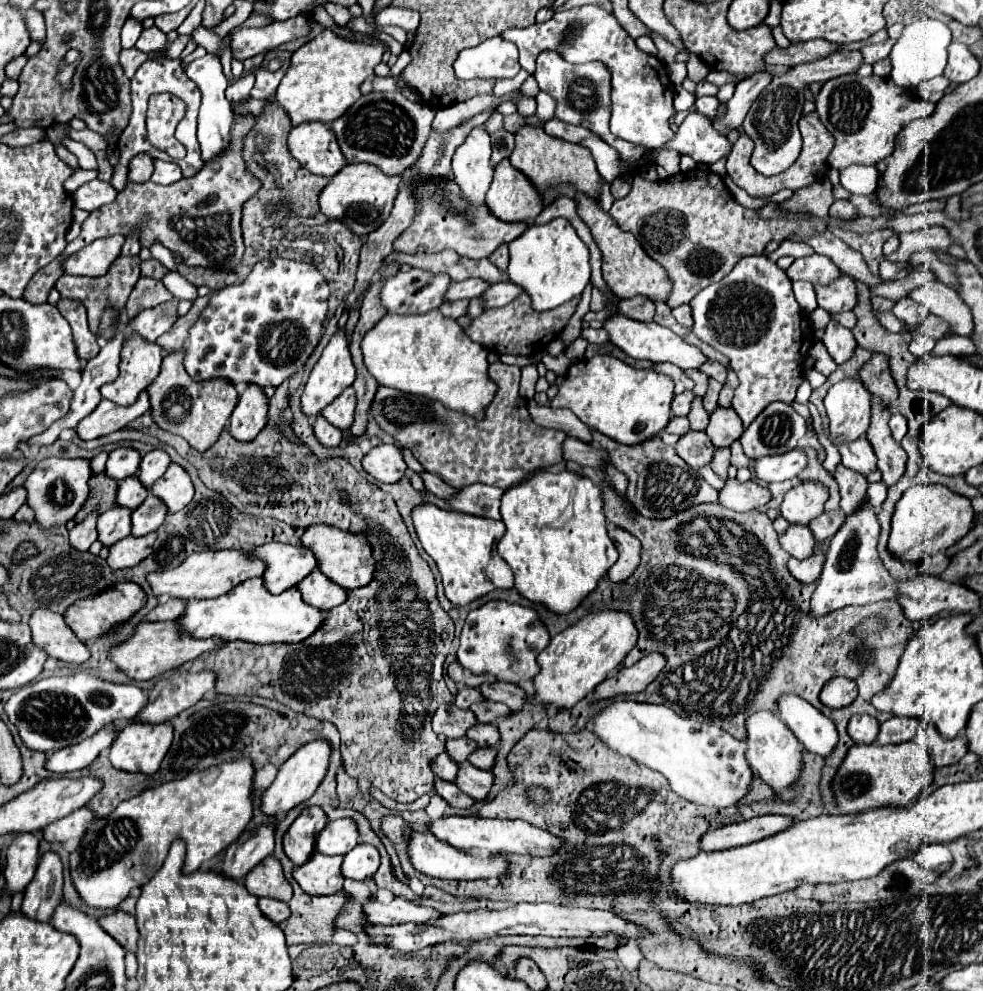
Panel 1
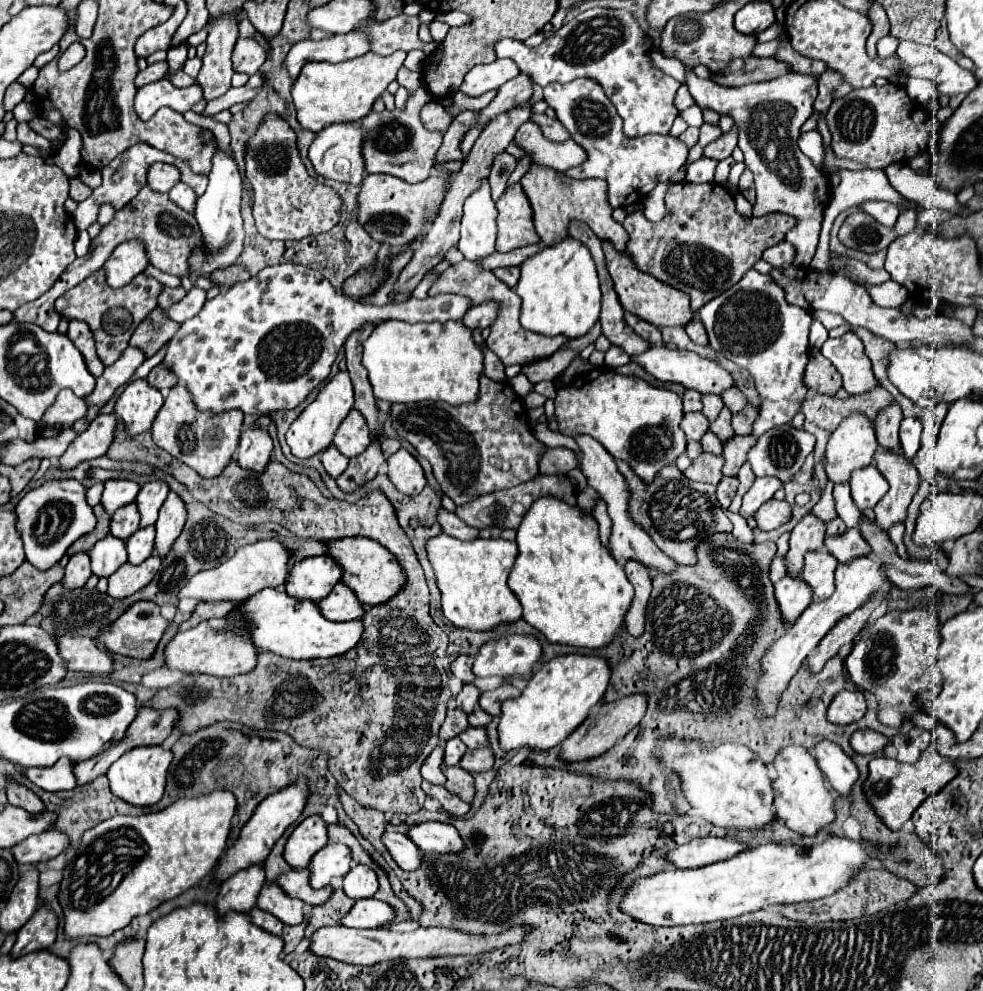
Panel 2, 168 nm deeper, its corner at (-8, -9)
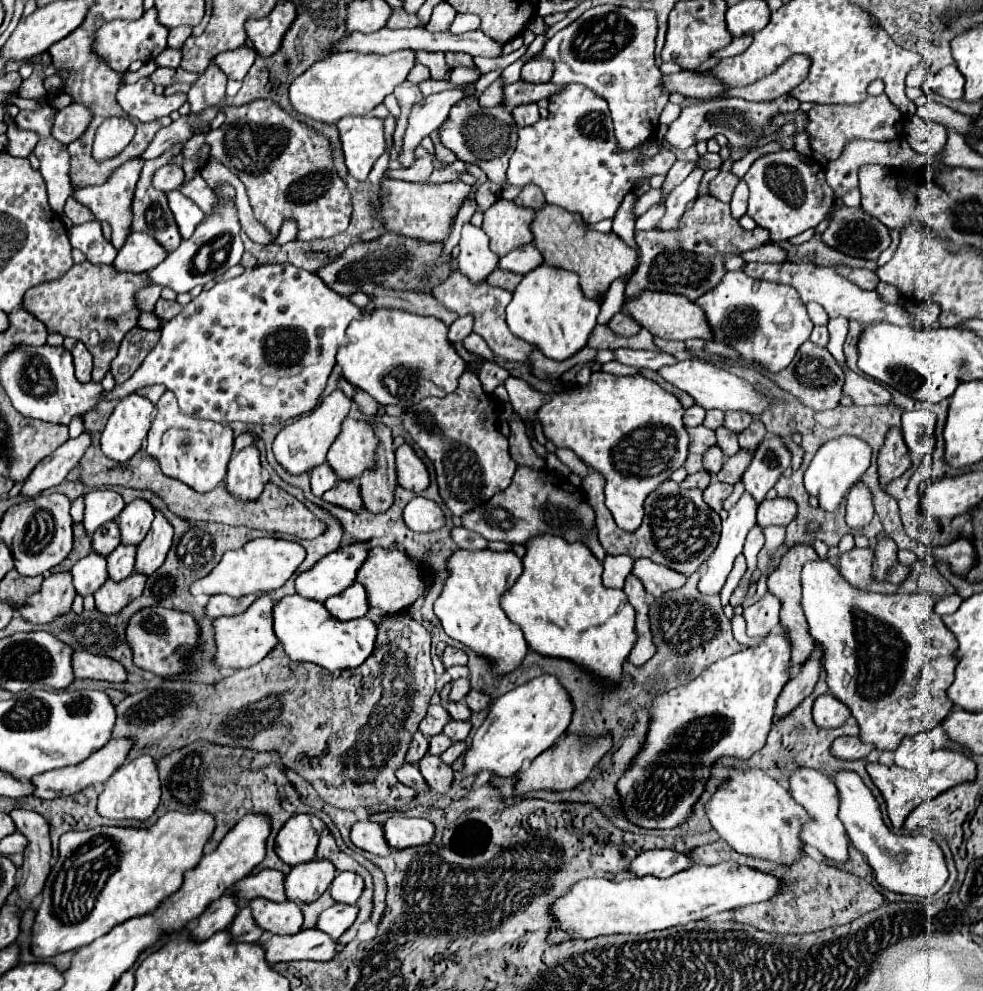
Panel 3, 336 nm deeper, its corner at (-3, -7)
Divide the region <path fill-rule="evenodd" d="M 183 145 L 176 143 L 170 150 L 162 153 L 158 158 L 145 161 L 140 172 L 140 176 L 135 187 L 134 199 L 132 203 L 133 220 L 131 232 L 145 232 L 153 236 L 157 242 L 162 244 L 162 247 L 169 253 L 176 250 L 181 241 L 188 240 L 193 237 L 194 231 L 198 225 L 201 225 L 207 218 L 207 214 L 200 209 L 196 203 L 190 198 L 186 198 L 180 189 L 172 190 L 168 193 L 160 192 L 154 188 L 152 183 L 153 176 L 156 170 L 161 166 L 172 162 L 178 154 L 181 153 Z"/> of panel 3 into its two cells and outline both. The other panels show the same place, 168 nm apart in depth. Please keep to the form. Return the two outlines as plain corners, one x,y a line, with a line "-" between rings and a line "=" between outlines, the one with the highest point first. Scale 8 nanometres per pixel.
176,143
175,146
172,146
170,150
162,153
158,158
145,161
137,186
135,187
132,203
133,220
131,232
145,232
146,234
150,234
157,242
162,244
162,247
165,248
168,253
178,248
179,244
181,244
181,237
180,233
178,233
178,226
175,226
174,215
168,206
166,193
156,190
152,180
156,170
172,162
172,160
181,153
182,147
183,145
181,145
181,143
=
180,189
166,193
168,206
174,215
175,226
178,226
181,241
193,237
198,225
207,218
207,214
200,209
190,198
186,198

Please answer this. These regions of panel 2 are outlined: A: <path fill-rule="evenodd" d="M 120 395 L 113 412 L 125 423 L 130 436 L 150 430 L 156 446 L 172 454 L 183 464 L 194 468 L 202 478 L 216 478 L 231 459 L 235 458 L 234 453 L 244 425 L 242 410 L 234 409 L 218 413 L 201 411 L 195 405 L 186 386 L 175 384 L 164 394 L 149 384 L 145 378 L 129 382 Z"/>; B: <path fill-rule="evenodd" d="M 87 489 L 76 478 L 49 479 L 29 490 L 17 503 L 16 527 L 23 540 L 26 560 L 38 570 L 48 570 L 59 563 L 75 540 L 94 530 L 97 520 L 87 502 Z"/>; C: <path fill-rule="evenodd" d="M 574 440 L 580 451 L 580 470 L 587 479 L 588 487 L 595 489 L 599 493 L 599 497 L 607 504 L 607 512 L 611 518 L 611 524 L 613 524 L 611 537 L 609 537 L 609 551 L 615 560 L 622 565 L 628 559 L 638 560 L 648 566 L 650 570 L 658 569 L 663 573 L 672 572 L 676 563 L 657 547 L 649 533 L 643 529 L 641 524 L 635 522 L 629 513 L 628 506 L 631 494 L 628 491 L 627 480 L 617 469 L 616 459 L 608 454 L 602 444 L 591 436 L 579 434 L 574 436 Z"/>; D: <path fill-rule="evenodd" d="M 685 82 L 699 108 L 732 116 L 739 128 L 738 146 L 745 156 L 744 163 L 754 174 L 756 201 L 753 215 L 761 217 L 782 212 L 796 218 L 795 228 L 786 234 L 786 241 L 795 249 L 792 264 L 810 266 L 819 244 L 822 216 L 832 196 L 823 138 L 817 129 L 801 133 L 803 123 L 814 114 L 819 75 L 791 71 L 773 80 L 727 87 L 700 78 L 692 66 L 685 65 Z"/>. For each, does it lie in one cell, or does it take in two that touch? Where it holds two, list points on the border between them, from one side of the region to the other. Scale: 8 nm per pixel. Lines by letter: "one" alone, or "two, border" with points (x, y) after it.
A: two, border (165, 394), (158, 412), (150, 429)
B: one
C: one
D: two, border (801, 133), (797, 140), (798, 147), (818, 169), (827, 175)

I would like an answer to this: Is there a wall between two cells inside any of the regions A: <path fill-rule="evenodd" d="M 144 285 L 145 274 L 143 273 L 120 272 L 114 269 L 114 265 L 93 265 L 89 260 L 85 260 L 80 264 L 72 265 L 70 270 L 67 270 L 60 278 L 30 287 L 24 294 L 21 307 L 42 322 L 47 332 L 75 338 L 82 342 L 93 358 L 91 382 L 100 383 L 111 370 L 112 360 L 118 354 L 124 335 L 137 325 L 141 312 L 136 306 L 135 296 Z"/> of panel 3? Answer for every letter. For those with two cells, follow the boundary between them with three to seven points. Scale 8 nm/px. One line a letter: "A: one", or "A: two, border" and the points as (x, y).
A: one

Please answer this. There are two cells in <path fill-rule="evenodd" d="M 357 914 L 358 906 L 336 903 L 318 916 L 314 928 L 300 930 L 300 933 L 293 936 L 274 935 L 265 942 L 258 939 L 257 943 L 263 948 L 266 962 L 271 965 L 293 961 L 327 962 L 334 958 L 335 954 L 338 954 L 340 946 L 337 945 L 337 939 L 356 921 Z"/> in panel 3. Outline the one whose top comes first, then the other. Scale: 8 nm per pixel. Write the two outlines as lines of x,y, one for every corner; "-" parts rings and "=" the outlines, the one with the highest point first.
336,903
318,916
315,928
337,941
356,921
357,914
358,906
=
315,927
300,930
293,936
274,935
265,942
258,939
257,943
263,948
266,962
271,965
293,961
327,962
340,949
337,941

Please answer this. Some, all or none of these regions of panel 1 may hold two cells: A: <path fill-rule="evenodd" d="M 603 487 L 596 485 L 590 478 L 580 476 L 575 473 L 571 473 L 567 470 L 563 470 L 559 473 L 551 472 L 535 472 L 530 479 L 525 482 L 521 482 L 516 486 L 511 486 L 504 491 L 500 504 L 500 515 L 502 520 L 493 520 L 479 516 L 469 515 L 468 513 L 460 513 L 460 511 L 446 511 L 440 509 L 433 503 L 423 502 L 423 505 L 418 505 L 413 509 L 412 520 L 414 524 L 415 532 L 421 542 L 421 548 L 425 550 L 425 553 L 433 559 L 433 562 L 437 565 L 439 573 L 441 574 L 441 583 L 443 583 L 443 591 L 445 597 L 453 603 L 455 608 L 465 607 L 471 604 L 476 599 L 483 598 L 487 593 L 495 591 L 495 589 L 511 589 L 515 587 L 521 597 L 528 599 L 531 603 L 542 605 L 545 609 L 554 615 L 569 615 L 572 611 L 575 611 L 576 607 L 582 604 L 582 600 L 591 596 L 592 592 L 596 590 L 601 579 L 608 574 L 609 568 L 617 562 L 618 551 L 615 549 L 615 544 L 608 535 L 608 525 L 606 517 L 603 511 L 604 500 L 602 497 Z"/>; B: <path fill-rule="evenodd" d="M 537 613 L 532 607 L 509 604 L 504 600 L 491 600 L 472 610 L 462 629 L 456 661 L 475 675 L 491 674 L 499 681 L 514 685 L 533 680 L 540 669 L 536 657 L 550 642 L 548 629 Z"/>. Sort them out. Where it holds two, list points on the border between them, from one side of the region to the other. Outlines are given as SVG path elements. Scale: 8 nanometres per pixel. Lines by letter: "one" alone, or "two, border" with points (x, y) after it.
A: two, border (502, 519), (505, 530), (495, 545), (495, 549), (510, 568), (514, 586)
B: one

